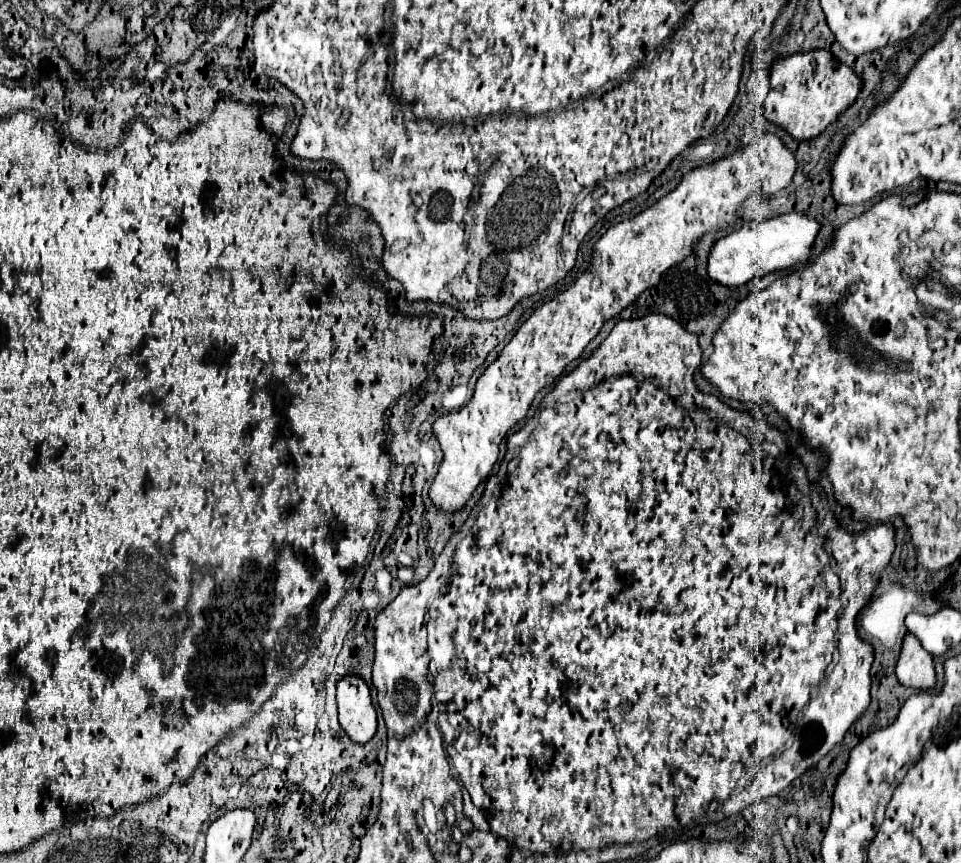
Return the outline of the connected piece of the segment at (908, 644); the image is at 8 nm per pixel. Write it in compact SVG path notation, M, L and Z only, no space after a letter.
M907 633L903 641L901 657L897 663L897 679L905 687L915 689L929 689L937 683L933 655L927 653L919 639L915 639L915 635L911 633Z

